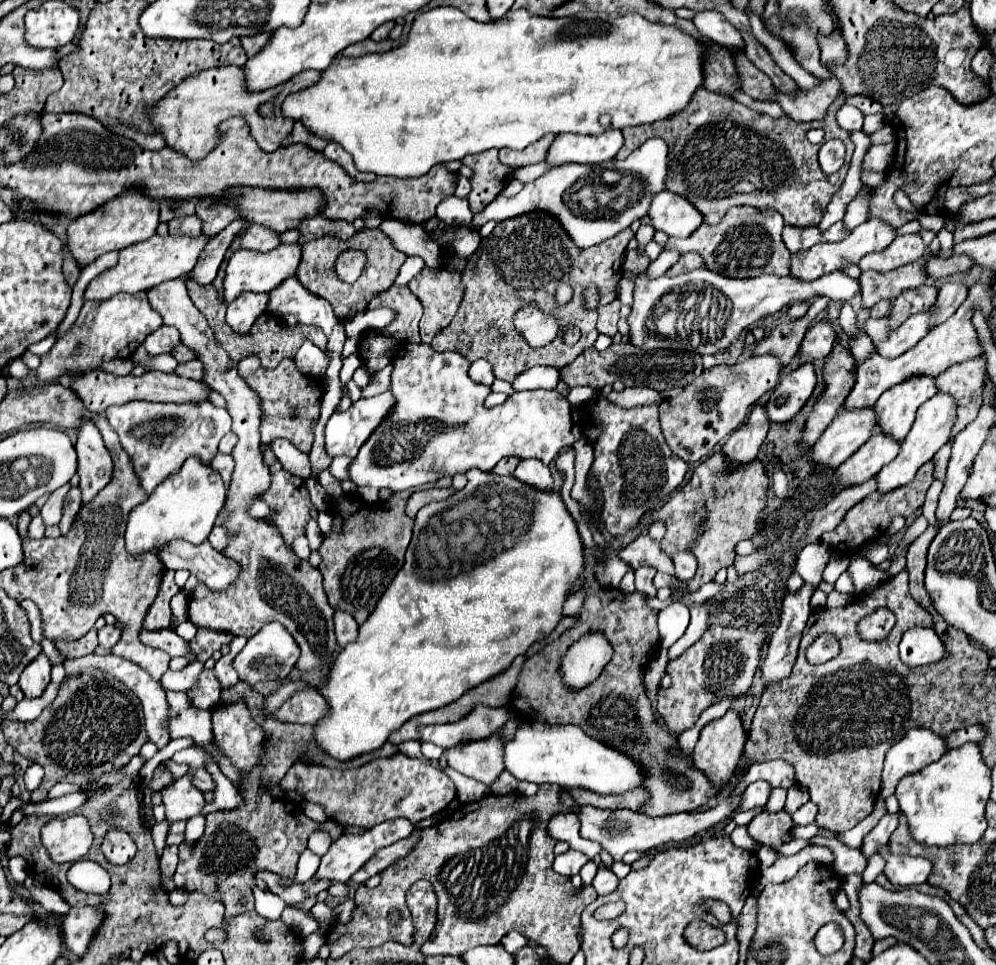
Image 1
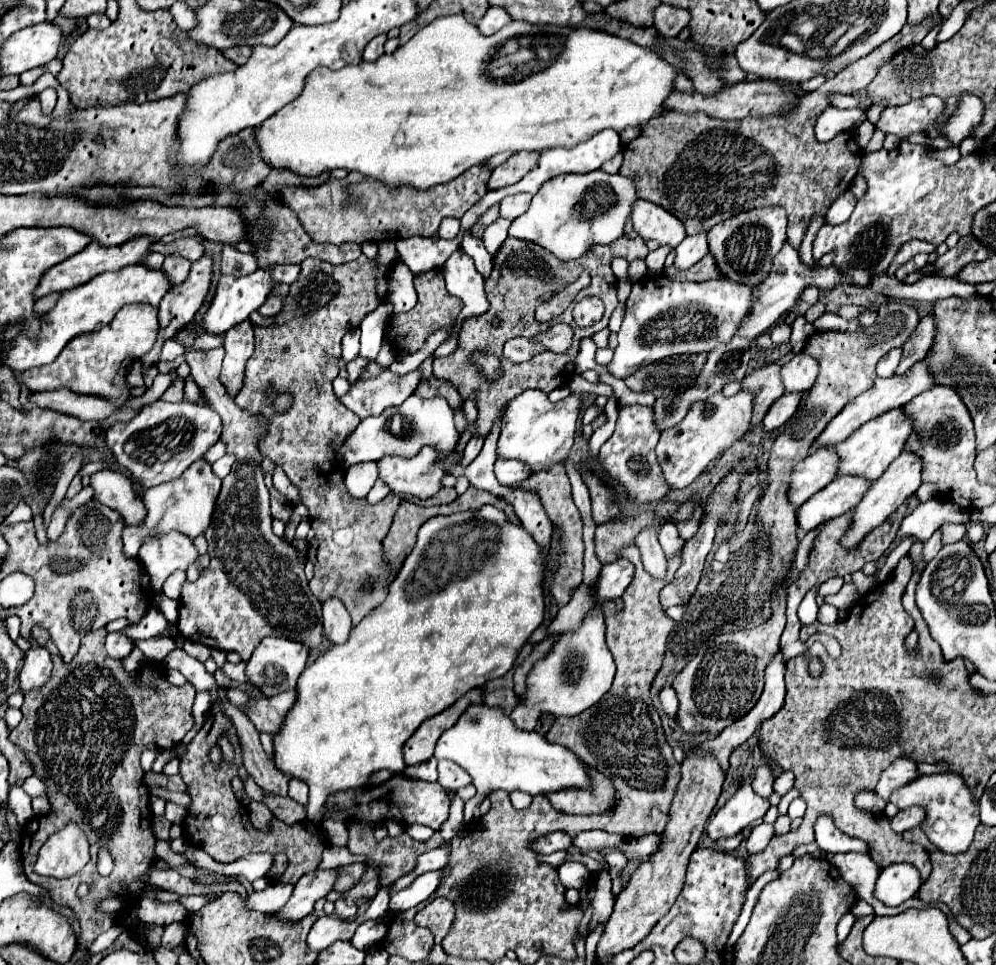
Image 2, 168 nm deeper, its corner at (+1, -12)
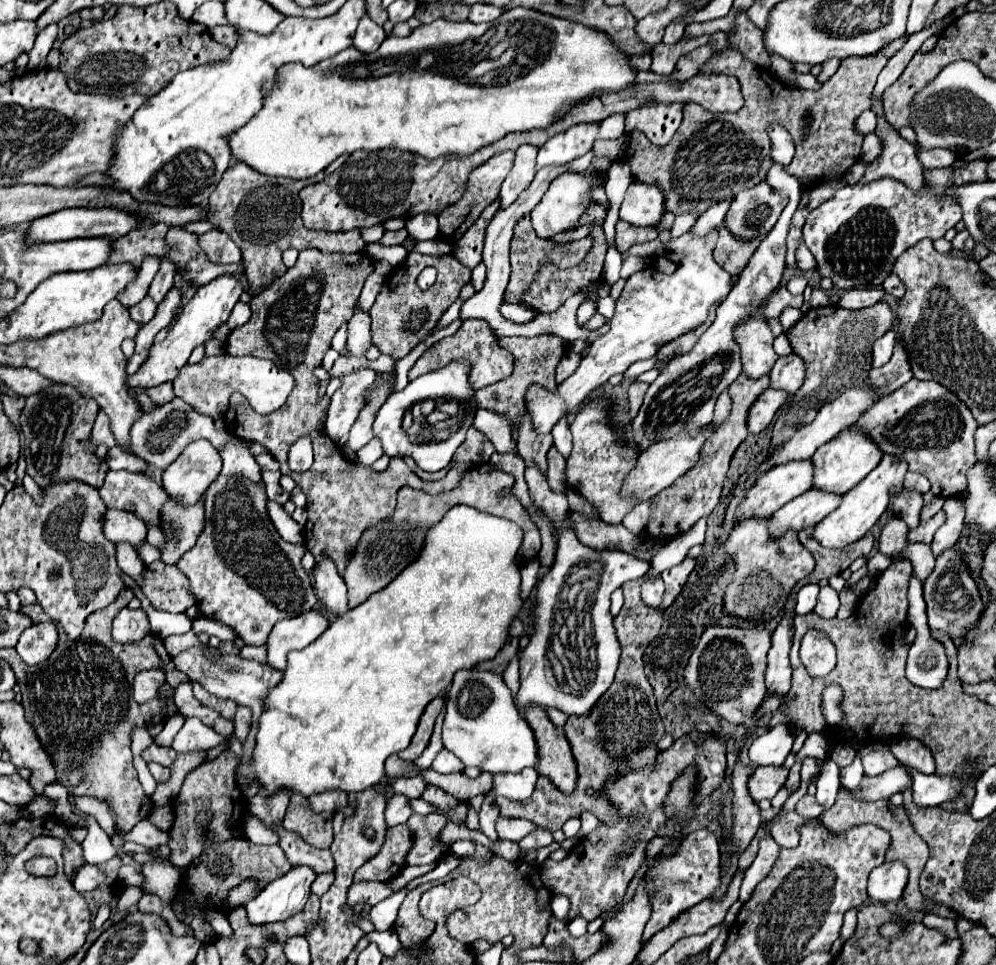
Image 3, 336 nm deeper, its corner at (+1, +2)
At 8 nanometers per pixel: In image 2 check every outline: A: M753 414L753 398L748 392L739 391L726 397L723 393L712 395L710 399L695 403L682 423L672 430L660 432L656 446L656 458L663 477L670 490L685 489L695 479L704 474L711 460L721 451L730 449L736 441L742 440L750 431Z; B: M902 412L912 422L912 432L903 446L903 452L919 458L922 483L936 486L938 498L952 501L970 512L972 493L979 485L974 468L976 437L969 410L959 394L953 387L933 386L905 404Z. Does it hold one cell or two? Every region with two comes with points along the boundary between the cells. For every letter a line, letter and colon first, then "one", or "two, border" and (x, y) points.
A: one
B: one

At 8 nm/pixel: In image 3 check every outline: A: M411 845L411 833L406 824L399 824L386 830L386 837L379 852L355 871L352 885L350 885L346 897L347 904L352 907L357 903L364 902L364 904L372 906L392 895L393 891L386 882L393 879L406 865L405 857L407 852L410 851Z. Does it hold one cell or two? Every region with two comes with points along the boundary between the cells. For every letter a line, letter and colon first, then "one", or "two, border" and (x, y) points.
A: two, border (353, 882), (369, 881), (385, 882)

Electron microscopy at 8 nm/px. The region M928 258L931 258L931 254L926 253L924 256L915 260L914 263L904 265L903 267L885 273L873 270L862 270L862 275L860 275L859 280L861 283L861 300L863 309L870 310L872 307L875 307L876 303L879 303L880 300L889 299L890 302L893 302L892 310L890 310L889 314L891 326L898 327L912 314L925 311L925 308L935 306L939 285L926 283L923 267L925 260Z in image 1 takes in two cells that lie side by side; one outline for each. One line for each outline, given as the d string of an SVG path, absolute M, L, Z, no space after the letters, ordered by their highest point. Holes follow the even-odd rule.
M926 253L915 260L914 263L885 273L862 270L859 280L861 283L863 309L870 310L883 299L889 299L890 302L894 302L901 291L925 284L923 267L925 260L928 258L931 258L931 254Z
M923 284L920 287L905 289L896 297L890 310L891 326L898 327L916 312L925 311L925 308L935 306L939 285Z

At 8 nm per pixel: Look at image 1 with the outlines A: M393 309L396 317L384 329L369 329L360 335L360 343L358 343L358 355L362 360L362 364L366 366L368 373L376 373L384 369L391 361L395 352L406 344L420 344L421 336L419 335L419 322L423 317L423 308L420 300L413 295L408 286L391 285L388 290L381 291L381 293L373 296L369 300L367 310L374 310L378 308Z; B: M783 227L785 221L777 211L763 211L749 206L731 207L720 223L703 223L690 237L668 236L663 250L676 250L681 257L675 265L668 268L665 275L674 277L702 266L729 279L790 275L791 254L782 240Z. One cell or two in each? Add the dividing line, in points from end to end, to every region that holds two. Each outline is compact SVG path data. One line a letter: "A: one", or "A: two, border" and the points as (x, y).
A: one
B: two, border (681, 255), (692, 251), (699, 256), (703, 265)

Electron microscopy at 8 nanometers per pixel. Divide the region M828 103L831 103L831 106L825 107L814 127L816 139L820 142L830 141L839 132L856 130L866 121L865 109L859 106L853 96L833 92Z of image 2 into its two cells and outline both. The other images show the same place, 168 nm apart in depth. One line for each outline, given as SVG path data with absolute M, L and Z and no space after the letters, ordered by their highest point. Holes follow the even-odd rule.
M833 92L830 94L828 103L831 103L831 106L837 107L837 109L851 109L851 108L861 108L859 102L853 96L847 96L842 93Z
M825 107L819 120L817 120L814 133L820 142L830 141L839 132L856 130L860 124L866 121L866 112L863 108L837 109L837 107Z

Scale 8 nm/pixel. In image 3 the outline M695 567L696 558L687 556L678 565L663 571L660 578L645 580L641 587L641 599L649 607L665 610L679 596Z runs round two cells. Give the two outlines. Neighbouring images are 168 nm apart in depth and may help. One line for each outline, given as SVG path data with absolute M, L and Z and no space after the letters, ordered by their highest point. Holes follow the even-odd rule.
M687 556L681 563L674 565L674 567L671 567L660 574L660 578L665 587L665 593L659 610L665 610L669 605L672 605L676 597L679 596L680 590L683 590L683 586L686 585L688 577L695 567L696 558Z
M649 578L641 587L641 599L649 607L659 608L662 605L665 587L661 578Z

